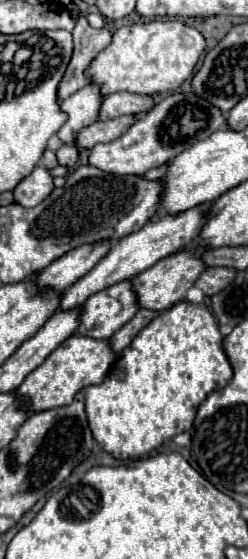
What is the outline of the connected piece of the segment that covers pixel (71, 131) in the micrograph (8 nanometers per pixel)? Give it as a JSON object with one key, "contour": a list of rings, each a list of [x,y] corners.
{"contour":[[[89,84],[79,92],[75,92],[73,96],[69,96],[67,100],[63,100],[61,110],[67,114],[67,122],[57,132],[59,140],[63,144],[73,144],[77,134],[97,120],[99,108],[101,108],[101,94],[95,84]]]}

